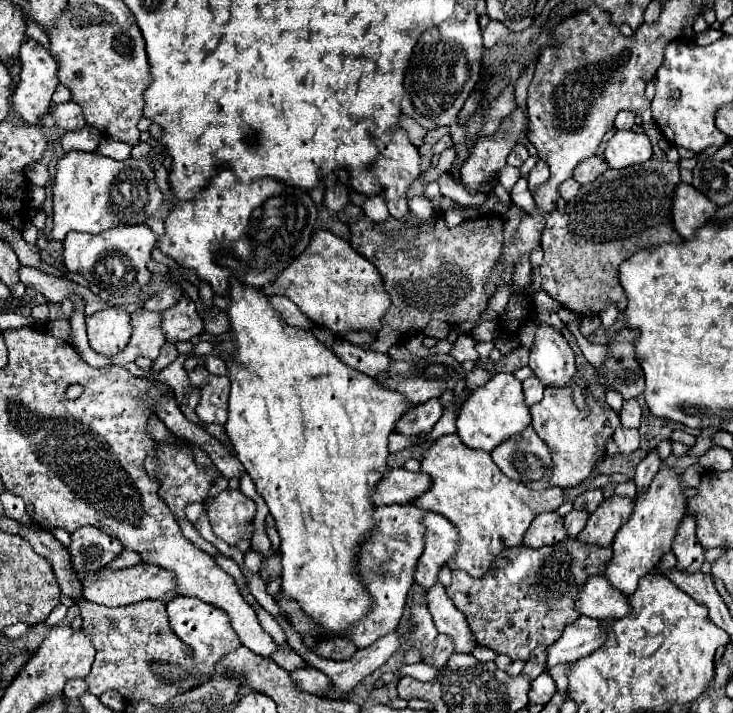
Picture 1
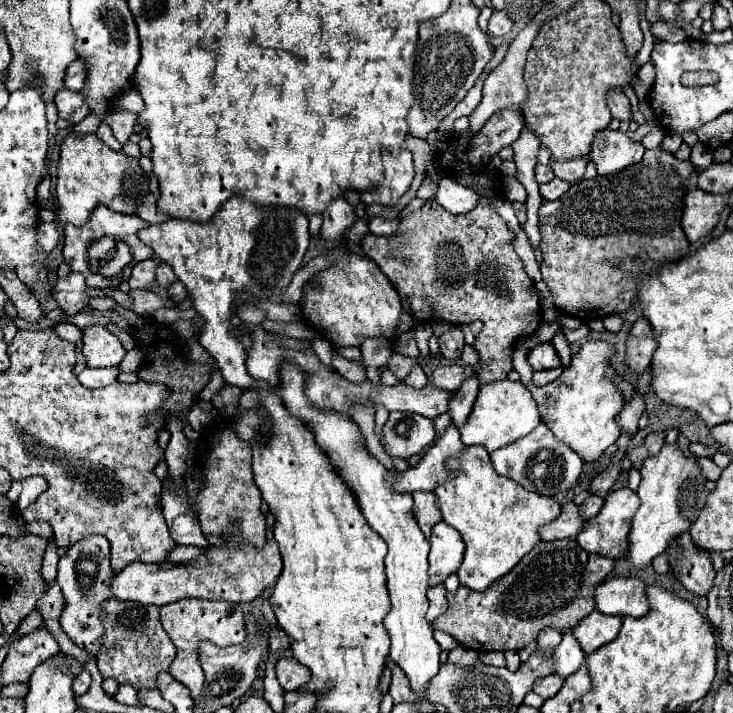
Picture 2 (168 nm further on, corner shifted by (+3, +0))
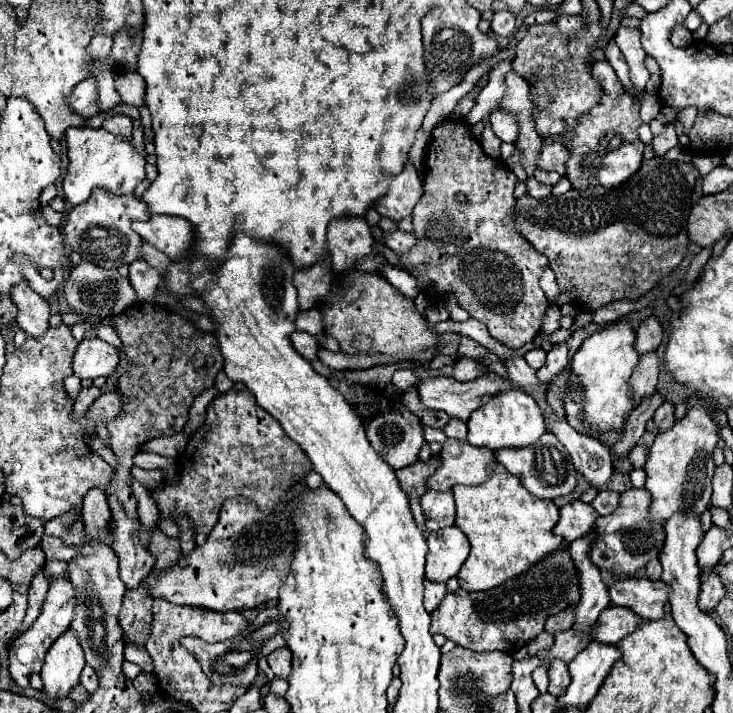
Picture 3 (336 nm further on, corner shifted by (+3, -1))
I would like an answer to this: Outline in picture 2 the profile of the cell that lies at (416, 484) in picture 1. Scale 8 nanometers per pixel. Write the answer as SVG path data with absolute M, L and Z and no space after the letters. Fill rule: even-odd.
M449 426L443 436L427 450L427 454L421 458L421 462L415 468L409 468L407 472L395 474L391 472L391 478L395 480L393 486L397 492L415 492L415 490L435 490L437 484L447 482L453 472L445 468L447 458L457 456L465 444L461 442L459 430L455 426ZM459 446L459 450L453 452L453 448Z

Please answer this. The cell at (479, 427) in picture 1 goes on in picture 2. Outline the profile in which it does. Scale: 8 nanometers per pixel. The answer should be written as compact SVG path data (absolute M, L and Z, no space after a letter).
M499 380L499 382L491 382L479 388L479 396L475 400L473 412L469 414L465 426L459 432L465 446L481 444L487 448L487 452L493 452L497 448L503 448L527 436L539 424L541 424L541 416L539 416L539 410L531 392L521 382Z

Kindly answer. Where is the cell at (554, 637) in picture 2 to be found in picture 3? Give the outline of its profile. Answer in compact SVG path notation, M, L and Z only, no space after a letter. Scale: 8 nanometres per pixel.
M571 611L571 613L559 613L559 615L547 619L545 631L547 631L549 635L555 635L555 633L559 633L559 631L571 629L571 625L573 625L573 611Z

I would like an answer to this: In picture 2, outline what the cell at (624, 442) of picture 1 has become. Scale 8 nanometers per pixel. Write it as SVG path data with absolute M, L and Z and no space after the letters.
M635 390L631 400L623 406L623 410L619 412L619 424L623 428L623 432L627 434L635 434L637 432L637 422L641 418L641 414L645 412L645 402L643 396Z

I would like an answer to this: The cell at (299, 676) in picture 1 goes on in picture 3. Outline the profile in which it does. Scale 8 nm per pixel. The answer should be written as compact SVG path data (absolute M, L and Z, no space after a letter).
M287 647L271 653L267 657L267 661L269 661L269 667L275 673L275 677L289 679L289 675L291 675L291 651Z

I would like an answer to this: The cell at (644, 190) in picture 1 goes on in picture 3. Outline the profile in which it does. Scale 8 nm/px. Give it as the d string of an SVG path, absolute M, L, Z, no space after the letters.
M655 155L653 159L645 159L633 177L613 189L571 189L563 195L551 195L545 199L523 195L515 205L515 223L519 233L523 233L523 237L527 237L527 241L531 241L531 245L549 259L549 267L557 277L561 293L571 293L579 311L593 313L613 301L637 301L683 261L689 245L687 217L697 177L699 171L693 163L669 161Z

